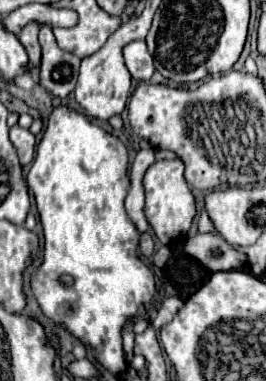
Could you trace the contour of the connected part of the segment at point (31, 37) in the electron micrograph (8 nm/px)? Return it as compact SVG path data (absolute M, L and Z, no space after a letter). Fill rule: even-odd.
M28 22L22 32L18 34L18 40L22 42L22 46L26 48L28 52L28 58L30 58L30 64L28 64L28 70L36 68L40 64L40 44L38 44L38 30L40 30L40 24L38 22Z

